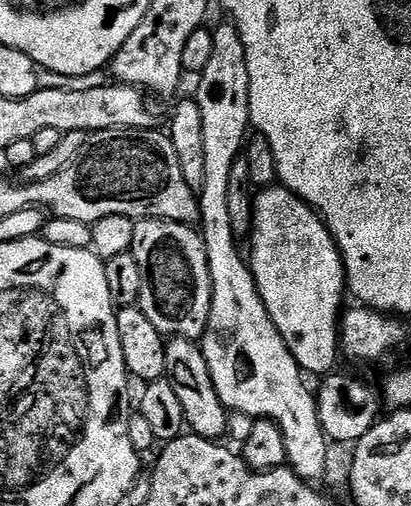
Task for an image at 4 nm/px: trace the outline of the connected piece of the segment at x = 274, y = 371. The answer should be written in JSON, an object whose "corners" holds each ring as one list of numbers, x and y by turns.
{"corners":[[224,23,224,25,214,26,213,29,213,55,209,58,209,64,203,68,202,73,198,74,199,90,193,93,193,99,201,107,201,144,205,147,205,183,203,190,197,194,199,199,199,219,198,224,201,226,201,236,205,243,205,251,209,259,209,275,211,276,211,310,209,311,209,319,207,320,207,332,201,338,201,348,205,355,205,363,209,367,209,375,213,379,213,387,217,391,217,395,221,399,221,403,227,410,235,410,244,412,254,419,266,419,276,421,279,424,279,430,285,435,285,447,287,448,287,459,290,468,294,469,295,474,303,478,305,481,312,483,318,482,318,477,327,469,327,445,329,446,329,438,323,434,321,427,321,419,319,418,319,403,313,389,310,389,303,380,305,374,299,365,293,359,293,355,289,351,289,347,281,339,281,335,277,331,277,327,273,323,273,319,269,319,269,311,265,311,265,303,261,299,261,295,257,291,257,283,255,277,251,273,251,266,239,254,241,249,240,242,235,241,233,237,232,220,229,217,229,175,233,171,233,163,244,152,245,142,248,140,249,132,252,128,251,123,251,108,249,107,249,67,245,63,245,47,241,43,241,35,235,30,234,25]]}

